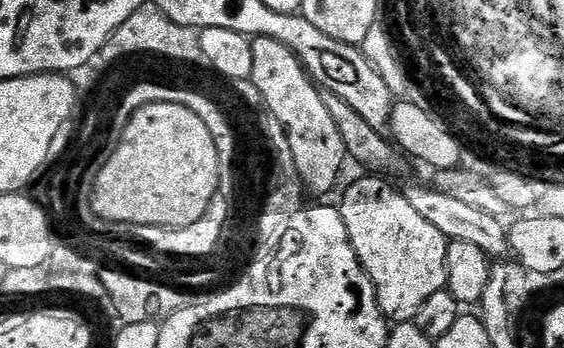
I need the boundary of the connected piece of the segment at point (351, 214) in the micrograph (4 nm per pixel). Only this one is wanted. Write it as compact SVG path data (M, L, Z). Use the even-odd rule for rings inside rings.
M367 176L371 178L359 178L343 194L343 202L338 203L341 216L345 220L345 228L349 232L349 240L359 257L359 263L363 271L369 276L369 280L375 289L377 304L381 308L383 317L392 323L413 322L417 312L421 312L421 304L433 296L433 292L441 292L447 289L447 255L448 239L429 224L409 204L406 196L399 190L395 191L390 186L390 181L379 176Z

